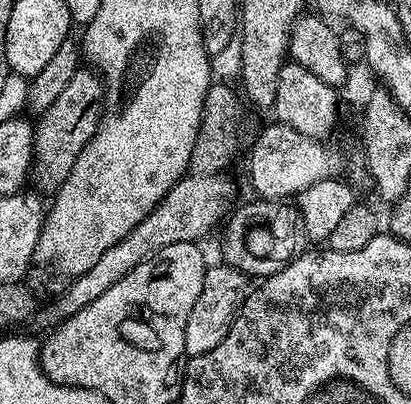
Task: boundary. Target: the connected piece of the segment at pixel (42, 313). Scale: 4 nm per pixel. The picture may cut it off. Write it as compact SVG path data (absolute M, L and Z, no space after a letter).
M223 172L200 176L185 175L164 196L162 203L158 203L158 207L154 207L154 211L150 211L150 215L146 215L146 219L142 219L142 223L138 223L138 227L134 227L130 235L126 235L126 239L114 243L114 247L109 247L98 259L98 263L90 267L90 271L78 275L74 283L70 283L61 293L48 299L45 305L43 302L32 314L30 325L36 329L44 329L43 331L54 330L63 321L70 319L70 315L78 315L82 307L90 307L94 299L106 295L106 291L110 291L110 287L114 287L118 279L126 279L126 275L130 275L134 267L146 263L158 251L162 251L162 247L187 241L199 242L200 237L206 236L216 224L219 226L229 216L234 205L232 196L235 193L236 189L232 186L231 179Z

